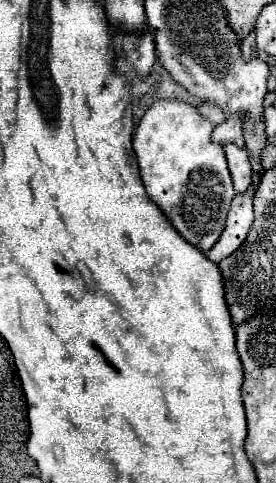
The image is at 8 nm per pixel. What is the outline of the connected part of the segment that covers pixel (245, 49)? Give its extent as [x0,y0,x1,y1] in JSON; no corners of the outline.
[242,33,256,59]

